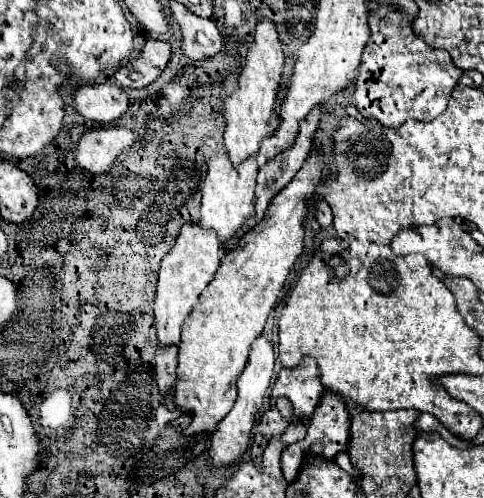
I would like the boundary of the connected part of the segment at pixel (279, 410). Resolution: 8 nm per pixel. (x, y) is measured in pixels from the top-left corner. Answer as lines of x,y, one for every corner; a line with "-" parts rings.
277,398
275,408
269,408
263,412
259,424
253,428
251,460
255,466
261,464
261,454
263,454
265,442
269,442
269,438
283,434
283,430
291,422
293,422
293,410
291,410
291,402
287,398

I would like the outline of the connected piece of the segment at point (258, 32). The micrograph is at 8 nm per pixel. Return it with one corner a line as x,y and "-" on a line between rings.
261,16
261,20
255,26
253,42
247,50
245,64
239,72
239,90
233,92
223,106
223,116
225,116
225,146
231,156
233,164
243,162
251,154
257,154
261,142
265,136
273,134
277,128
277,118
275,118
275,106
277,106
277,92
279,92
279,80
283,72
283,52
281,44
277,38
275,24

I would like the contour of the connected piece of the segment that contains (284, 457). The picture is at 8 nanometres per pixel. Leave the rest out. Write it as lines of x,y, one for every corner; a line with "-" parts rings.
329,390
323,392
321,402
317,404
315,412
309,418
309,428
307,428
307,436
295,444
289,444
283,448
281,454
281,470
287,482
293,482
293,478
299,474
299,466
303,466
307,454
315,454
315,456
323,456
327,460
333,460
335,454
343,450
347,450
349,446
349,428
351,428
351,414
345,408
345,402
339,394
329,394

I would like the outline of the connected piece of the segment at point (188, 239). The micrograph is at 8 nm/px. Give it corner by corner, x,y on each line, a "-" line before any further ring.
185,220
173,248
163,256
157,280
155,298
155,328
161,344
179,344
181,324
189,316
191,308
197,306
201,292
213,280
221,262
221,242
213,230
201,228
197,222

